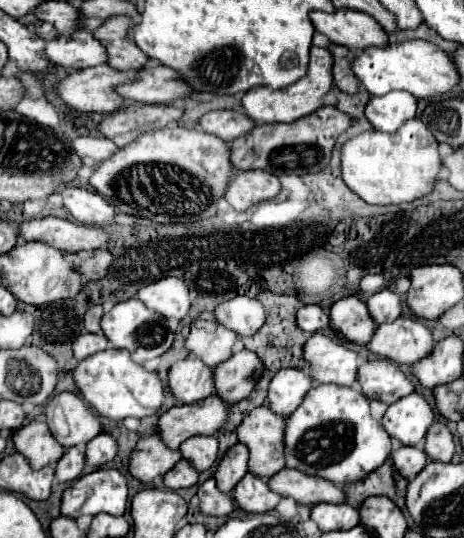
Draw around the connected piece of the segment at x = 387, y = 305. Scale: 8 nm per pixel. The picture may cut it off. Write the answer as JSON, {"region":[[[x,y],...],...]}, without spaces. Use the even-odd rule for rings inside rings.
{"region":[[[381,290],[369,298],[369,314],[377,324],[393,322],[401,316],[401,298],[393,290]]]}

